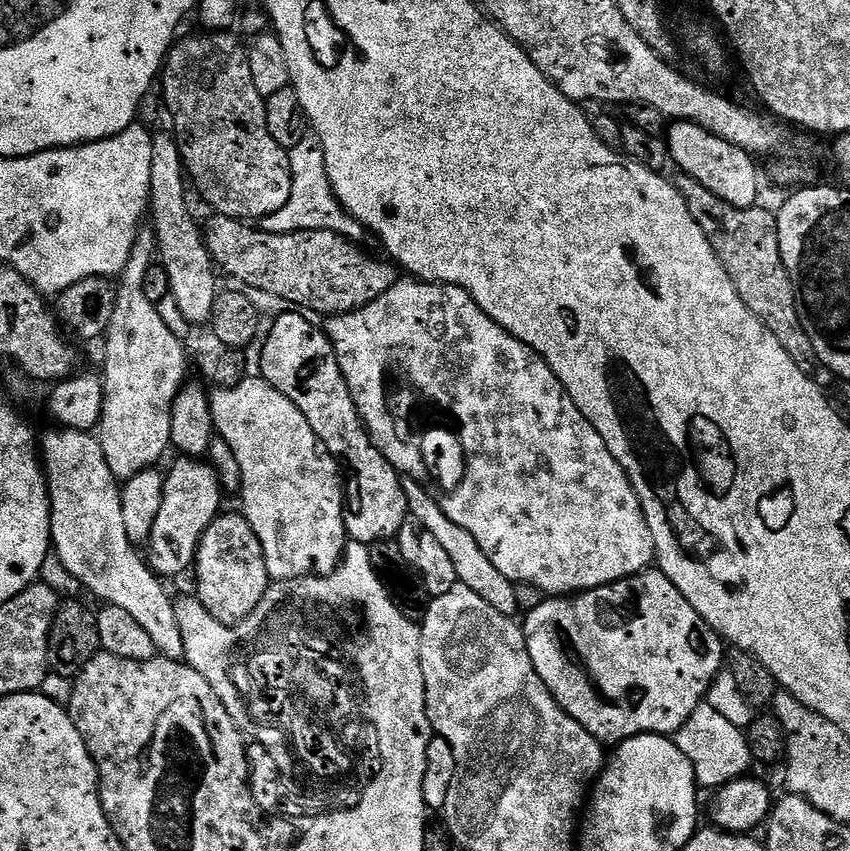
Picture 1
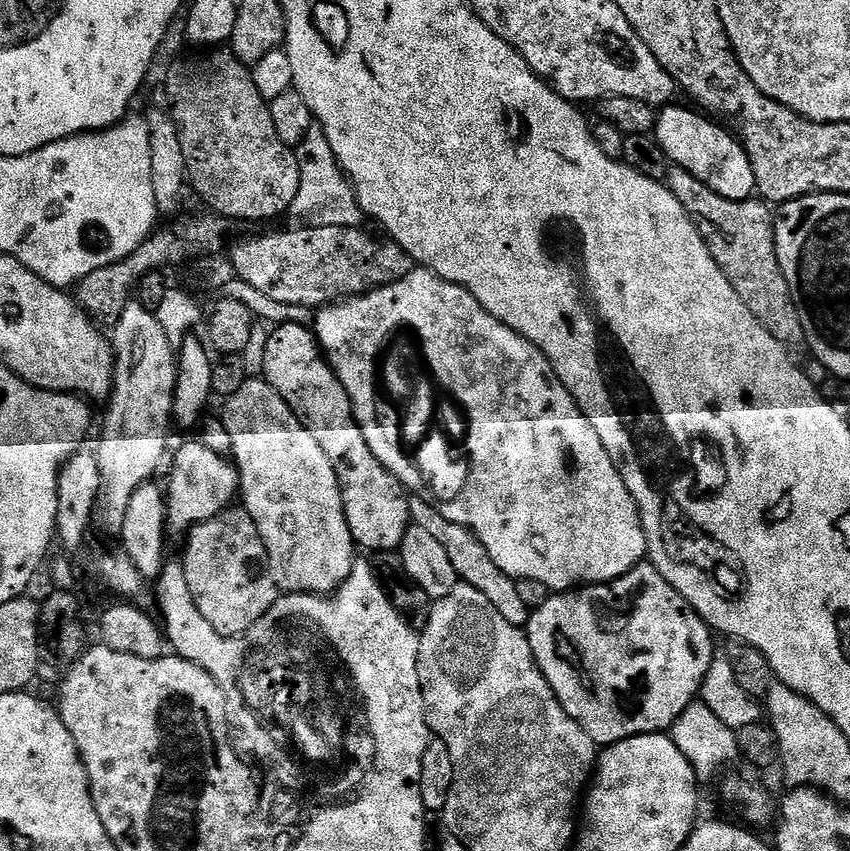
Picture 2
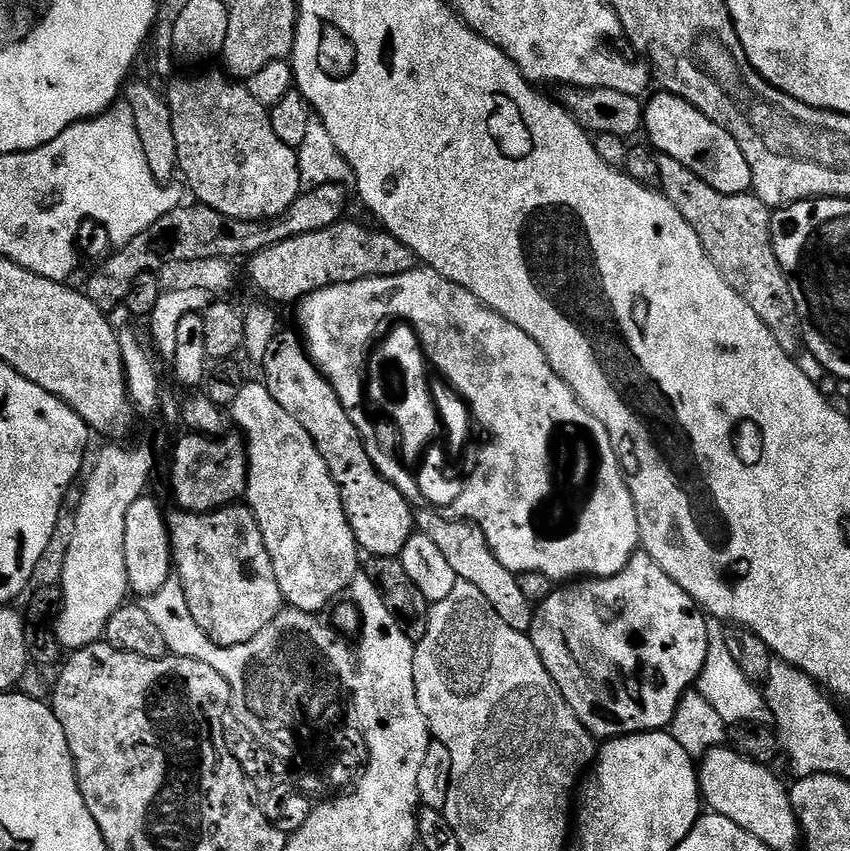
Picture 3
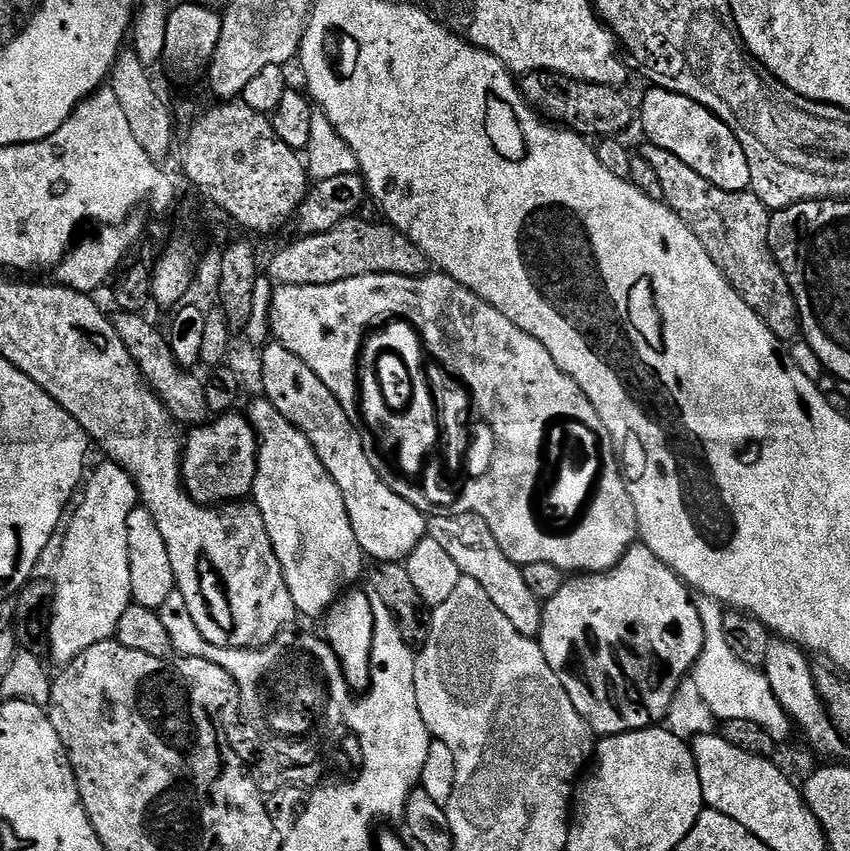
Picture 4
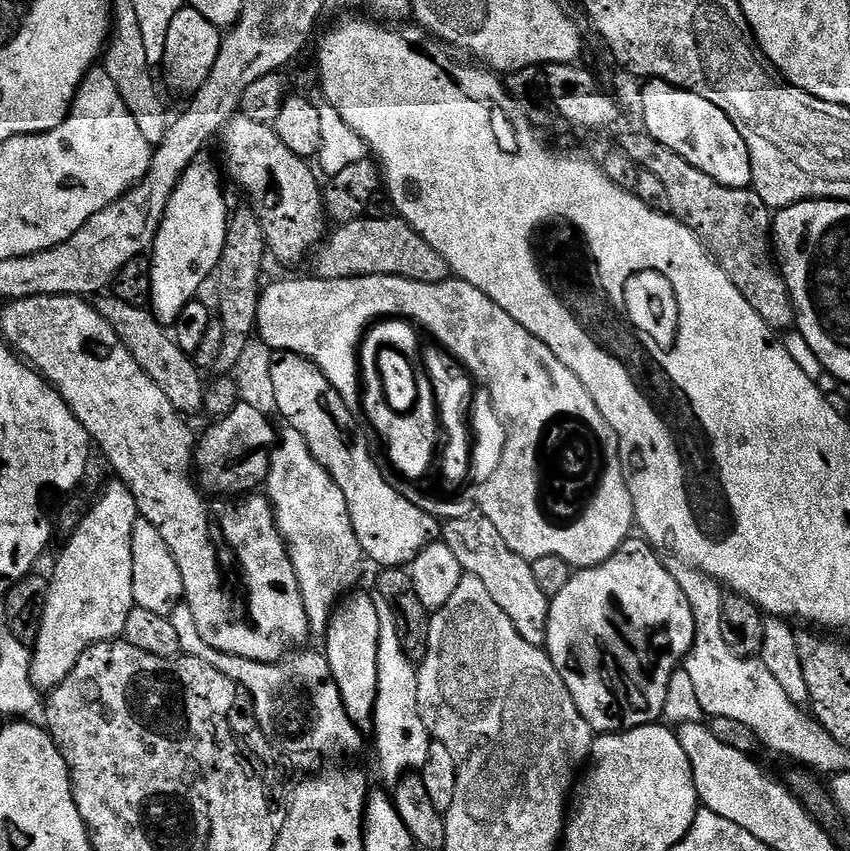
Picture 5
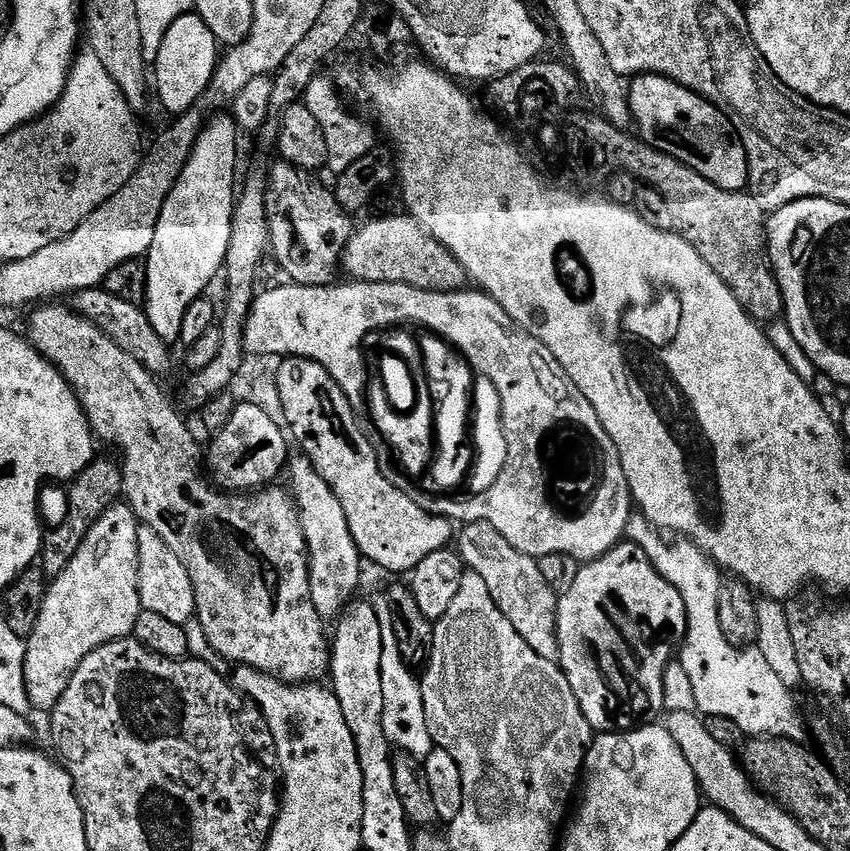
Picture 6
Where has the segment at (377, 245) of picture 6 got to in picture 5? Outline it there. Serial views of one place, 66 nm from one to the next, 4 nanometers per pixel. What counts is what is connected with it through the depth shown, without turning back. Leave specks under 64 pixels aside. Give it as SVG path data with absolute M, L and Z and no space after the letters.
M365 218L362 220L355 220L354 222L350 222L349 224L341 224L335 230L336 233L329 235L327 239L323 241L315 249L314 252L314 260L316 256L316 272L315 275L322 280L337 280L338 278L354 278L355 276L397 276L398 278L410 278L414 282L430 282L431 284L441 284L443 280L449 279L450 269L448 263L444 261L442 258L442 254L438 254L438 250L434 250L432 247L428 245L421 238L415 230L411 228L410 225L407 224L402 219L399 218L391 218L392 220L372 220L373 218Z

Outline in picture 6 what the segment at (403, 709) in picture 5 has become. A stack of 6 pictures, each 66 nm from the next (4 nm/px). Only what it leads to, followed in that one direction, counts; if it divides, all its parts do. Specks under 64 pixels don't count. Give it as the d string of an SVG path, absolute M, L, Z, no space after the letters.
M380 594L380 597L375 598L374 605L382 632L381 674L385 698L386 738L389 739L391 747L401 753L421 758L429 756L434 745L430 738L430 730L426 726L426 710L422 706L420 680L412 677L413 669L409 667L398 650L398 642L394 638L394 622L390 622L387 595Z

